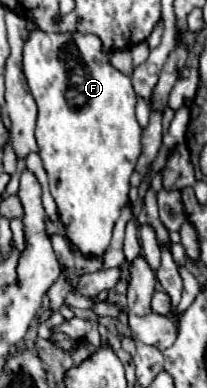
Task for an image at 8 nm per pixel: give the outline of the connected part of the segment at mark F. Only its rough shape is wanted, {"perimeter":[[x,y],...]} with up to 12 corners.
{"perimeter":[[30,34],[36,140],[68,238],[100,256],[140,156],[102,40]]}

